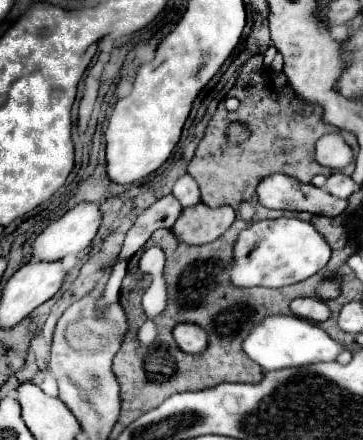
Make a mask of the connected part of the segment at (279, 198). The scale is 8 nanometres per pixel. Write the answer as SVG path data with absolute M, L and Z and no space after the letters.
M273 174L259 182L257 200L265 208L305 210L311 214L337 216L347 208L347 200L339 200L313 184L303 184L285 174Z

